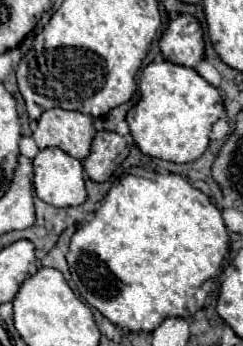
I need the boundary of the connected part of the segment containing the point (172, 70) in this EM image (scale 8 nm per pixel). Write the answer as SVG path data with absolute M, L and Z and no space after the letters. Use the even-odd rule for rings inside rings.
M161 60L151 62L141 70L139 92L141 100L133 110L133 118L127 120L139 150L147 156L169 162L197 160L209 146L213 124L225 112L219 88L211 86L193 68Z

